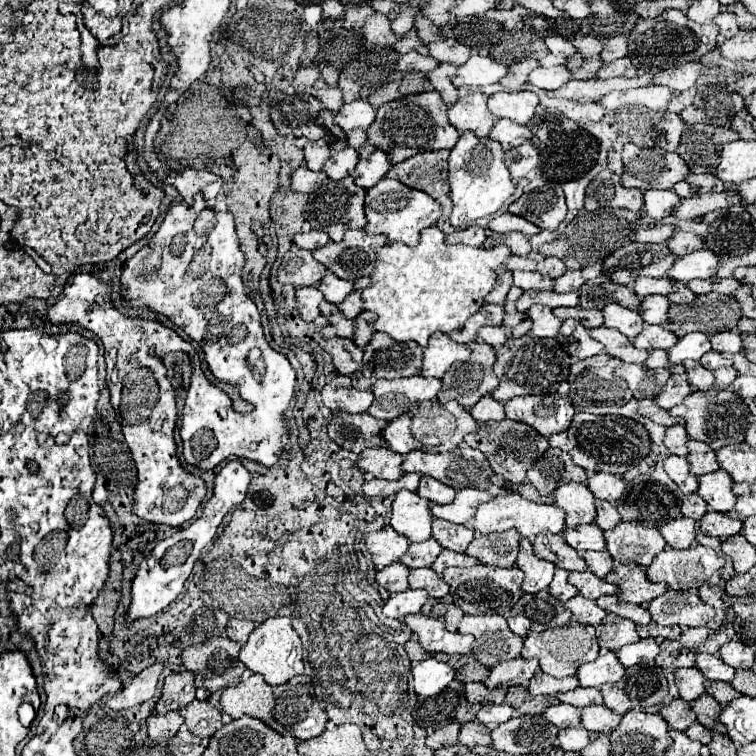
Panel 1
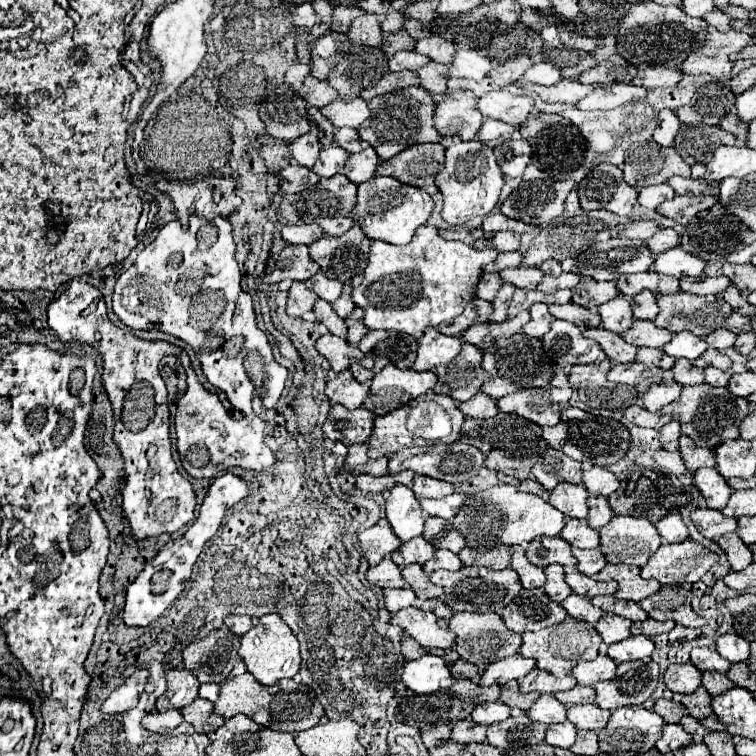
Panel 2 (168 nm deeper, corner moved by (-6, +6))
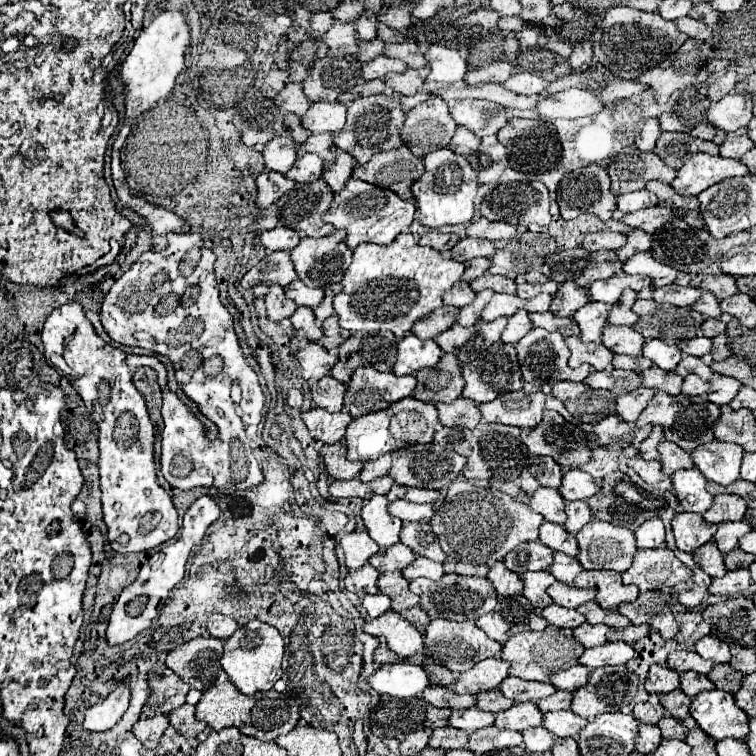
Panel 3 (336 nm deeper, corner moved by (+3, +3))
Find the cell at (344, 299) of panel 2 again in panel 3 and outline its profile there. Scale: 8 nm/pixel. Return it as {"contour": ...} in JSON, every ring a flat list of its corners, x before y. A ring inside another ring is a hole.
{"contour":[[326,288,324,292,326,292,326,294,324,294,322,304,320,304,318,308,314,308,314,316,316,316,316,320,318,320,320,324,322,324,328,316,334,314,334,310,332,310,332,298,334,298,334,292,332,292,330,288]]}

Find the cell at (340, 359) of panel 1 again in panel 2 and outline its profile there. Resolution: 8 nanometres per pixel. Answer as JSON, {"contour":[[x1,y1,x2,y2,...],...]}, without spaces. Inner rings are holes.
{"contour":[[331,333,319,337,317,343,315,343,315,347,317,347,317,351,319,351,325,359,329,359,331,369,333,369,335,373,341,373,343,369,349,369,349,365,351,365,353,361,357,361,357,359,363,357,363,353,361,353,357,347,347,345,347,341,345,341,343,337,335,337,335,335,331,335]]}

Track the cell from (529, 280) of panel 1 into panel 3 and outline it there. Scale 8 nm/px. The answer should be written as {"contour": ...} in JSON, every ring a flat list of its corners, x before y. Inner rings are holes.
{"contour":[[484,274,476,280,470,282,470,288,474,292,480,292,484,288,490,288,494,292,506,292,506,294,514,294,516,292,516,282,510,280,510,278,504,278,504,276,492,276,492,274]]}

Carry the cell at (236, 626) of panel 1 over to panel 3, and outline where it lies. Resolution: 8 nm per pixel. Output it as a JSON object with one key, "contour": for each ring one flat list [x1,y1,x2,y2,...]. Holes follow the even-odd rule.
{"contour":[[212,614,206,624,206,630,210,632,210,636,220,638,220,640,230,638,236,632,236,628,238,624,230,616,222,616,222,614]]}

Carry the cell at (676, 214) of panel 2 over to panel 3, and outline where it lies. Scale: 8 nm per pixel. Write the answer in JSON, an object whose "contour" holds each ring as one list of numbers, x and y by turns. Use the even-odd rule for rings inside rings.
{"contour":[[652,206,652,208,644,208,644,210,638,210,638,212,632,212,632,214,614,214,614,218,618,218,622,224,628,224,628,226,634,226,634,228,640,228,644,232,654,232,660,228,660,224,664,224,668,218,674,216,674,210,670,208,662,208,662,206]]}

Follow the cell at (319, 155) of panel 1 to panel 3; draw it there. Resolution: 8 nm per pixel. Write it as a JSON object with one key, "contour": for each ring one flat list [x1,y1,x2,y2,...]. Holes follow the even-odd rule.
{"contour":[[282,134,278,138,272,138,264,146,262,156,264,156,264,166,268,170,284,174,296,162,296,144,292,142,292,138,288,134]]}

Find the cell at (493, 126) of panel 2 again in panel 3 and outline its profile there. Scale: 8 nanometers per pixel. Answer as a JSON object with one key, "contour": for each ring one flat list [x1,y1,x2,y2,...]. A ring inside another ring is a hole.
{"contour":[[460,126,454,134,456,134,456,136,454,136,452,142,448,144,448,148,450,148,452,152,460,154,460,156,468,156,468,154,472,154,472,152,480,146,480,140,478,140,472,132,466,132,466,128,462,128,462,126]]}

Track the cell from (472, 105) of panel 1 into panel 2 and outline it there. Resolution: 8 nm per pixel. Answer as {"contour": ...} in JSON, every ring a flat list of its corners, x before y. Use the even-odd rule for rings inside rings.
{"contour":[[453,91,437,103,435,127,443,137,461,135,463,141,475,139,483,125,473,91]]}

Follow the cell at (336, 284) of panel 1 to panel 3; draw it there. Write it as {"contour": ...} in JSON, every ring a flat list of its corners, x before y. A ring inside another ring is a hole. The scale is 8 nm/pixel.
{"contour":[[300,280,290,282,284,288,284,292,286,292,286,298,296,302,296,306,306,306,306,308,316,308,322,302,322,298,324,298,324,290,320,290,320,288,308,288]]}

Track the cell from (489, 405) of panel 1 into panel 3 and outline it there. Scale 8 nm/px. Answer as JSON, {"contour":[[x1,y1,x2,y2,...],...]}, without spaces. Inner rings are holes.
{"contour":[[458,398,452,404,438,402,438,420,442,426,464,426,464,428,474,428,480,422,480,412,474,400,468,398]]}

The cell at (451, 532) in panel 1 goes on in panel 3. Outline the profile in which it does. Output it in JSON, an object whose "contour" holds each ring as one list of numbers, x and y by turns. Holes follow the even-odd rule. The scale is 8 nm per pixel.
{"contour":[[404,522,400,532,400,542,406,544,416,556,426,556,434,562,444,562,444,552,438,544,438,538,426,522]]}

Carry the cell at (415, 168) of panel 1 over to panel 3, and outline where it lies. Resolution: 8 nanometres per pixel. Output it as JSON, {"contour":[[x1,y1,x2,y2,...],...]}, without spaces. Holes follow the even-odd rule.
{"contour":[[406,146,396,150,378,152,366,164,358,164,352,170,352,178,388,188,402,200,412,200,410,186,424,172,424,164]]}

